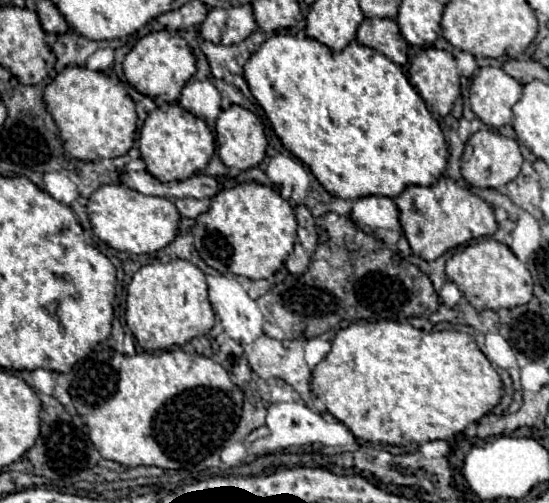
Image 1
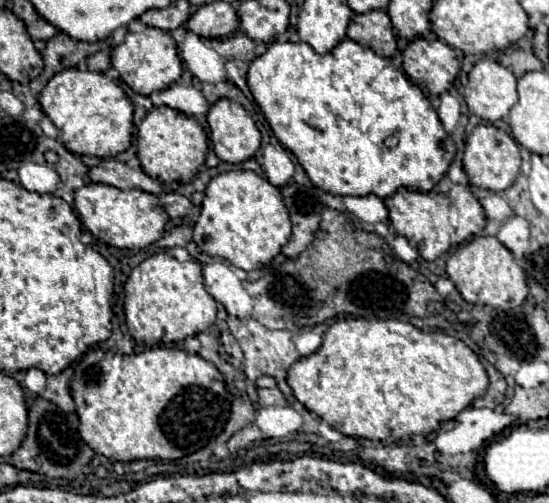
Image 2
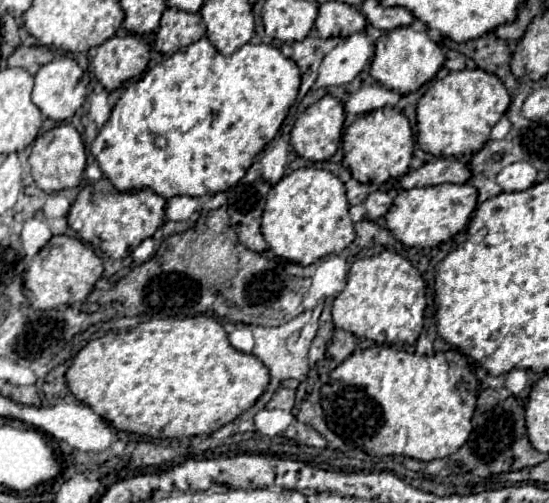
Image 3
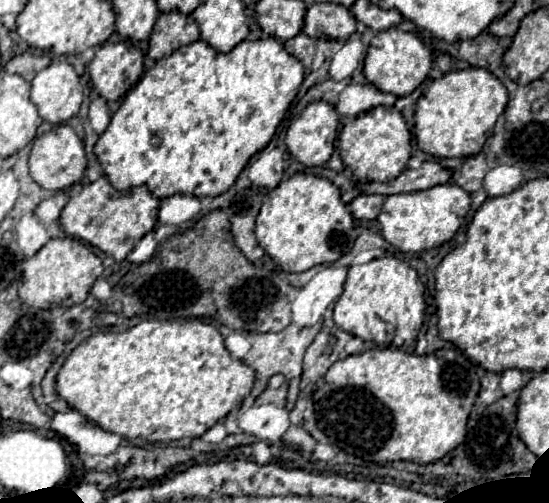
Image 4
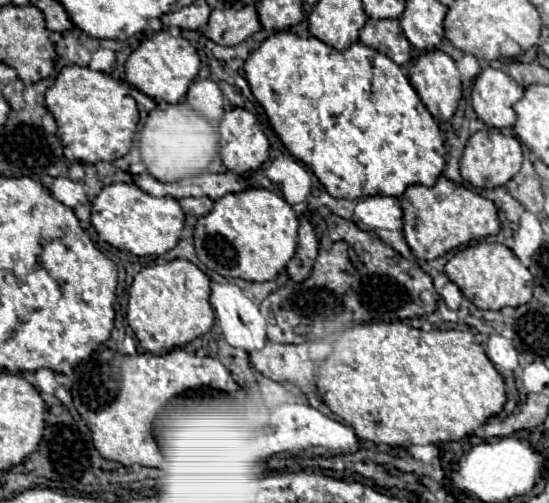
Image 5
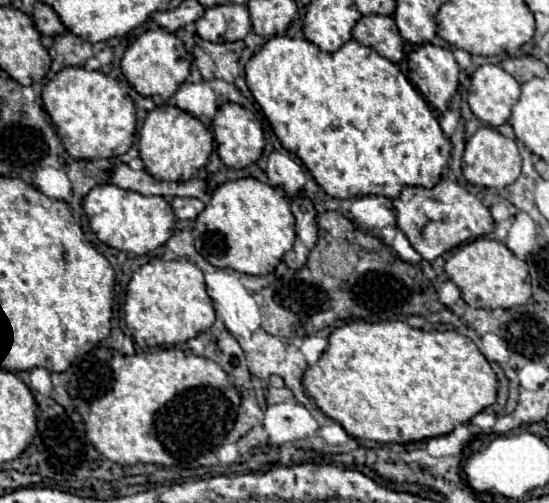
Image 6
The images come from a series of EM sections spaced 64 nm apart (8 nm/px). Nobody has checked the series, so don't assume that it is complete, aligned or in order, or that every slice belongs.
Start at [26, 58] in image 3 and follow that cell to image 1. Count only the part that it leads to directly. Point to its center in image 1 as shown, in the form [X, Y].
[524, 71]

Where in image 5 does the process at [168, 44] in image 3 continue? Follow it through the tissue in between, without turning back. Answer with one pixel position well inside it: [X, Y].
[386, 36]

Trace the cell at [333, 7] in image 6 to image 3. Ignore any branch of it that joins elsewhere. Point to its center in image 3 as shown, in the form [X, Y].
[228, 19]

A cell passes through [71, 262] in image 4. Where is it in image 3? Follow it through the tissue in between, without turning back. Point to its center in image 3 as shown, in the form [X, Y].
[66, 270]

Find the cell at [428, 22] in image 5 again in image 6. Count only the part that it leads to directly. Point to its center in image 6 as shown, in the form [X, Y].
[416, 13]

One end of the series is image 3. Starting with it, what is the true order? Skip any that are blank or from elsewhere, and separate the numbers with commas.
3, 2, 4, 6, 1, 5

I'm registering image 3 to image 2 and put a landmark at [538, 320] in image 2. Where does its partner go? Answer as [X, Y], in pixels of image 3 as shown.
[10, 320]

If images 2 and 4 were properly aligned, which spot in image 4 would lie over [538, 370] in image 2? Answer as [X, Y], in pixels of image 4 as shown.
[10, 370]

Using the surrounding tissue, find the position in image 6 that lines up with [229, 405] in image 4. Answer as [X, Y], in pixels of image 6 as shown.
[319, 405]

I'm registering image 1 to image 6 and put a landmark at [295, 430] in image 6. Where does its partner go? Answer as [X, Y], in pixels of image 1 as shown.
[295, 430]

